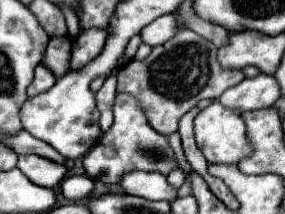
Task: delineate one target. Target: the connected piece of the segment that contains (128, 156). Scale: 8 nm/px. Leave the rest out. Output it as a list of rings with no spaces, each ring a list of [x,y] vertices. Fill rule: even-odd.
[[[117,94],[113,110],[115,110],[113,126],[109,128],[109,132],[101,136],[101,142],[97,142],[97,146],[93,146],[93,150],[89,150],[89,154],[85,154],[83,158],[85,172],[101,182],[119,182],[121,174],[135,170],[161,172],[167,176],[169,170],[177,166],[167,138],[161,138],[161,134],[157,134],[145,122],[145,114],[141,114],[141,108],[137,106],[137,102],[133,102],[133,98],[129,98],[129,94]]]

